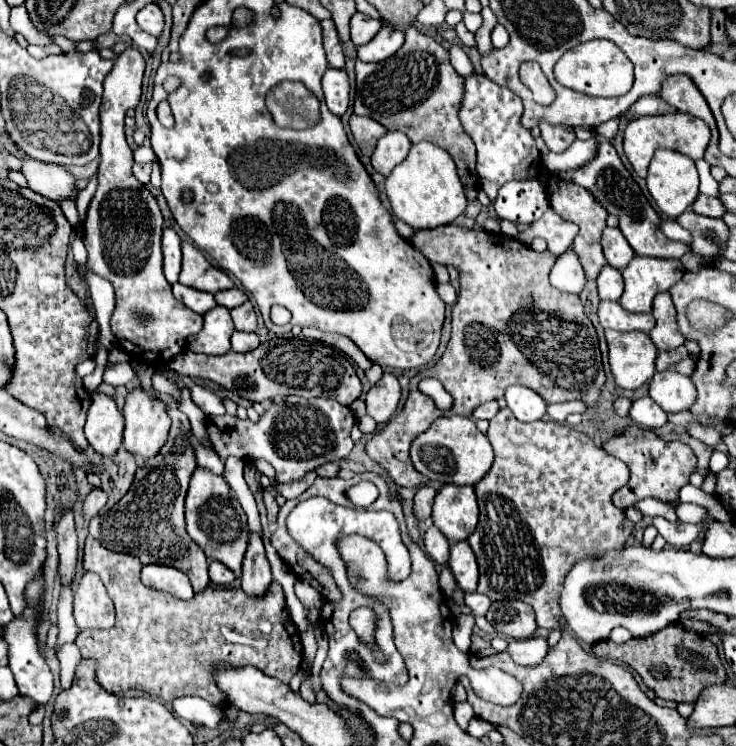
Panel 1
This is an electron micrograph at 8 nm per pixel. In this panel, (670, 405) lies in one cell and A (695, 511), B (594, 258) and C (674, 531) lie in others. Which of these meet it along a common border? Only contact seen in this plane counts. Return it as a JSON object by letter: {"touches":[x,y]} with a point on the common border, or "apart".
{"A":"apart","B":"apart","C":"apart"}

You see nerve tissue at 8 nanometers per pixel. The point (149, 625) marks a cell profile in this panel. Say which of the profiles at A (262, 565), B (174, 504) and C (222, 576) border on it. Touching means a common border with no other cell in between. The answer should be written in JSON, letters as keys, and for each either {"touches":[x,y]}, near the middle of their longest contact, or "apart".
{"A":{"touches":[255,595]},"B":{"touches":[115,551]},"C":{"touches":[219,585]}}

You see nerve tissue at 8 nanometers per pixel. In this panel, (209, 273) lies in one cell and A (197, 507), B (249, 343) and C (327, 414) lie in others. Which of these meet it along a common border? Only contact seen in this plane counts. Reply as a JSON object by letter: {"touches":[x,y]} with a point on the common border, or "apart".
{"A":"apart","B":"apart","C":"apart"}

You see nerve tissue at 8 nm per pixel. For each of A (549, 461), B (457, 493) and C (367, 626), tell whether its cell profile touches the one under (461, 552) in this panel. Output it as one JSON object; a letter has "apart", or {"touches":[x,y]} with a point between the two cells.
{"A":{"touches":[476,562]},"B":{"touches":[458,541]},"C":"apart"}

